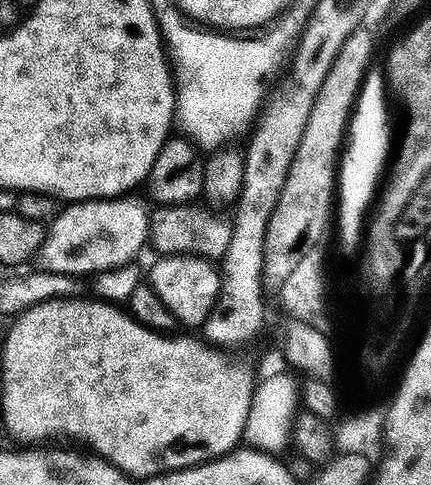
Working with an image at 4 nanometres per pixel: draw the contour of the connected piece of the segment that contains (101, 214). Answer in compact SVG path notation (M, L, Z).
M133 198L86 200L72 202L48 228L48 238L39 254L38 264L45 272L85 278L91 272L103 274L124 268L136 260L135 256L150 244L152 218L150 208Z

